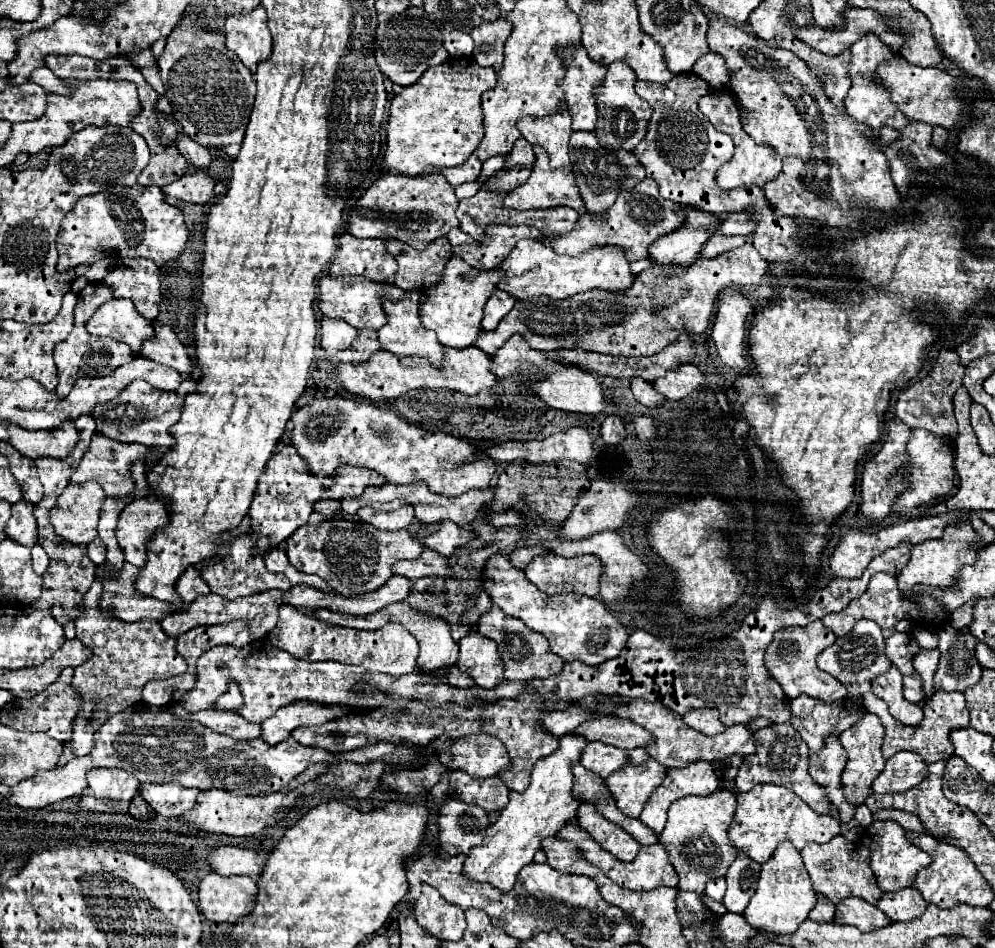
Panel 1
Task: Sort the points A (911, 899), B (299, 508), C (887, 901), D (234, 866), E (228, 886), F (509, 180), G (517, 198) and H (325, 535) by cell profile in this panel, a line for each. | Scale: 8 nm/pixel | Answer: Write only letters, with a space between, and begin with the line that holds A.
A C
B
D
E
F
G
H

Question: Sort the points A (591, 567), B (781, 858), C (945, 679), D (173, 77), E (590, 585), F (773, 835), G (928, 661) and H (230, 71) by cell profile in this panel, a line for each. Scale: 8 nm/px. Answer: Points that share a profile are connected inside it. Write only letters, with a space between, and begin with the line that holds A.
A E
B
C
D H
F
G

